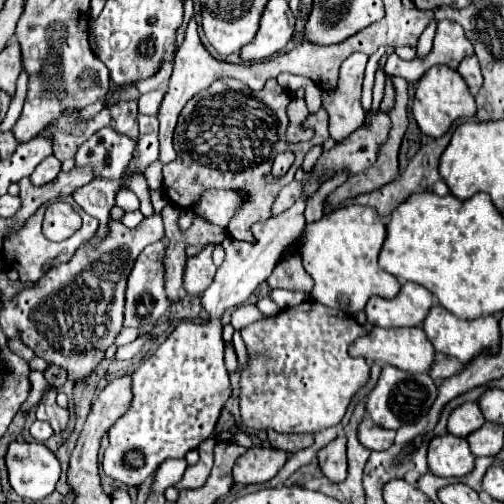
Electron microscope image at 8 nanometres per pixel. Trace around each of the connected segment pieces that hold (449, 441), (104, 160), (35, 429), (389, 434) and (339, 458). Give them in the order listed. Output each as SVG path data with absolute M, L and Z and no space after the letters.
M451 434L435 436L429 442L429 470L441 478L461 478L475 466L475 456L469 450L467 440Z
M101 128L89 140L85 140L75 156L75 164L93 164L95 174L101 178L119 178L131 152L135 150L135 140L115 132L113 128Z
M35 420L33 426L31 426L31 436L33 436L35 440L39 440L39 442L45 442L45 440L49 440L49 438L53 436L53 432L51 432L49 424Z
M369 414L363 418L361 426L359 426L359 442L369 448L369 450L387 450L391 448L395 438L395 430L385 430L373 424L373 420L369 418Z
M341 434L333 442L329 442L323 450L319 450L317 460L321 466L321 472L331 482L343 482L347 478L347 438Z

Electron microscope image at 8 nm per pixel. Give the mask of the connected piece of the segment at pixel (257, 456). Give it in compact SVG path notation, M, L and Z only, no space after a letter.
M249 448L233 466L233 480L239 484L263 484L285 464L287 454L275 448Z

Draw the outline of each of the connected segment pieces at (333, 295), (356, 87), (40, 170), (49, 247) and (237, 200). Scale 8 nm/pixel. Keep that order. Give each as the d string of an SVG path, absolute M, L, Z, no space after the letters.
M357 204L341 206L329 216L307 224L299 244L303 252L303 268L315 280L311 298L347 314L361 312L371 296L387 300L395 298L401 290L401 284L377 262L385 238L387 226L381 216L373 208Z
M353 53L341 66L339 88L335 92L323 92L323 108L329 112L329 136L339 144L351 132L365 122L361 108L361 84L368 56Z
M49 156L47 160L43 160L43 162L35 168L35 172L31 174L31 182L33 182L35 186L43 186L43 184L55 180L59 172L61 172L61 162L59 162L55 156Z
M43 205L31 216L25 220L25 224L19 228L19 230L13 230L7 234L7 240L5 240L5 246L3 246L3 260L9 268L15 268L19 272L19 278L23 284L35 284L39 282L39 278L55 264L61 264L61 262L69 262L71 256L75 254L75 250L89 242L95 234L95 228L97 228L97 220L93 216L89 216L87 212L79 212L79 216L83 218L83 228L69 240L65 242L51 242L43 236L41 232L41 220L44 219L46 211L46 205Z
M211 188L201 194L201 198L195 206L191 206L191 212L215 226L225 228L241 202L243 202L243 198L237 192Z

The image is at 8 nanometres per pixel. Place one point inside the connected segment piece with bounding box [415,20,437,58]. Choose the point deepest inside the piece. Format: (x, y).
(425, 43)

